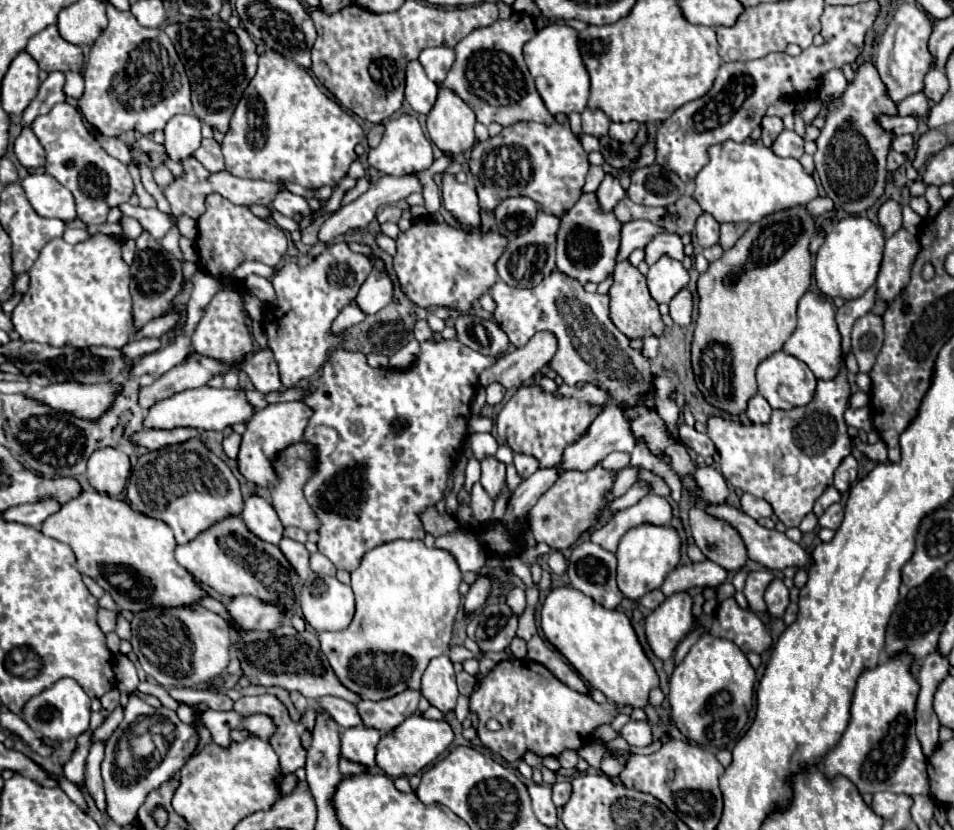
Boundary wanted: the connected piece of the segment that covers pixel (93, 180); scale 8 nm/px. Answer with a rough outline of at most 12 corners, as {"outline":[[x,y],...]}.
{"outline":[[60,102],[32,130],[84,224],[128,202],[132,176]]}

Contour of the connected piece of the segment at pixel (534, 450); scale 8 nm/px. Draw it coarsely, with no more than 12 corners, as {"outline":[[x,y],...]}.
{"outline":[[522,386],[496,430],[556,466],[600,408]]}

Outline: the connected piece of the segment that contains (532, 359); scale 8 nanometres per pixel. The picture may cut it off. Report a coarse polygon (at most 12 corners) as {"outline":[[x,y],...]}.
{"outline":[[538,332],[526,346],[502,354],[480,384],[522,386],[550,362],[556,338]]}

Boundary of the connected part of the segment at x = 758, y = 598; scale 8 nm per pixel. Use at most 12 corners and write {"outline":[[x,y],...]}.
{"outline":[[770,570],[750,572],[744,596],[754,612],[766,612],[764,592]]}

